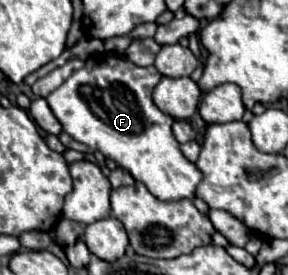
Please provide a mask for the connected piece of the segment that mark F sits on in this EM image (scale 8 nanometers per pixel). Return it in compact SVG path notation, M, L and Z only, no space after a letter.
M102 53L102 55L86 59L84 67L74 71L56 91L52 91L46 97L46 101L68 135L72 135L76 141L88 145L90 149L102 151L104 157L116 161L122 169L128 169L130 175L136 181L144 183L146 189L154 197L158 197L160 201L192 199L196 195L196 187L200 185L204 175L200 173L200 169L194 163L190 163L182 155L180 143L176 141L176 137L172 133L174 119L170 115L162 113L152 101L152 91L160 79L162 79L162 75L156 67L138 67L132 61L124 59L122 55Z

